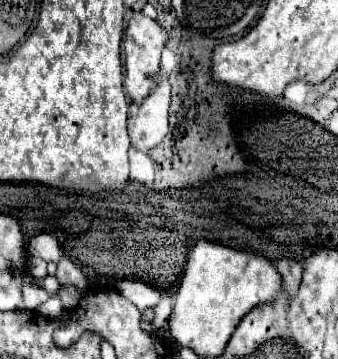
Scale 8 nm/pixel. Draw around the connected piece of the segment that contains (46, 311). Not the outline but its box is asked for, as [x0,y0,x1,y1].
[37,295,63,319]

